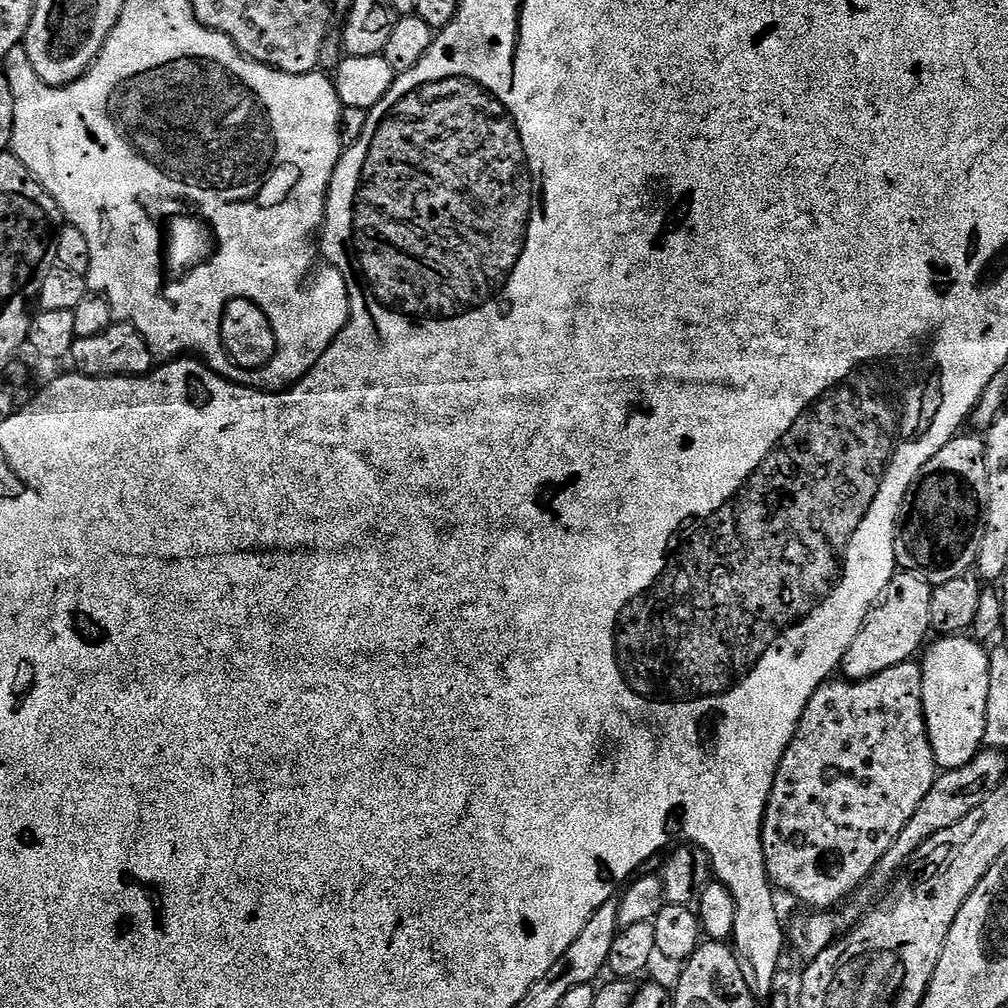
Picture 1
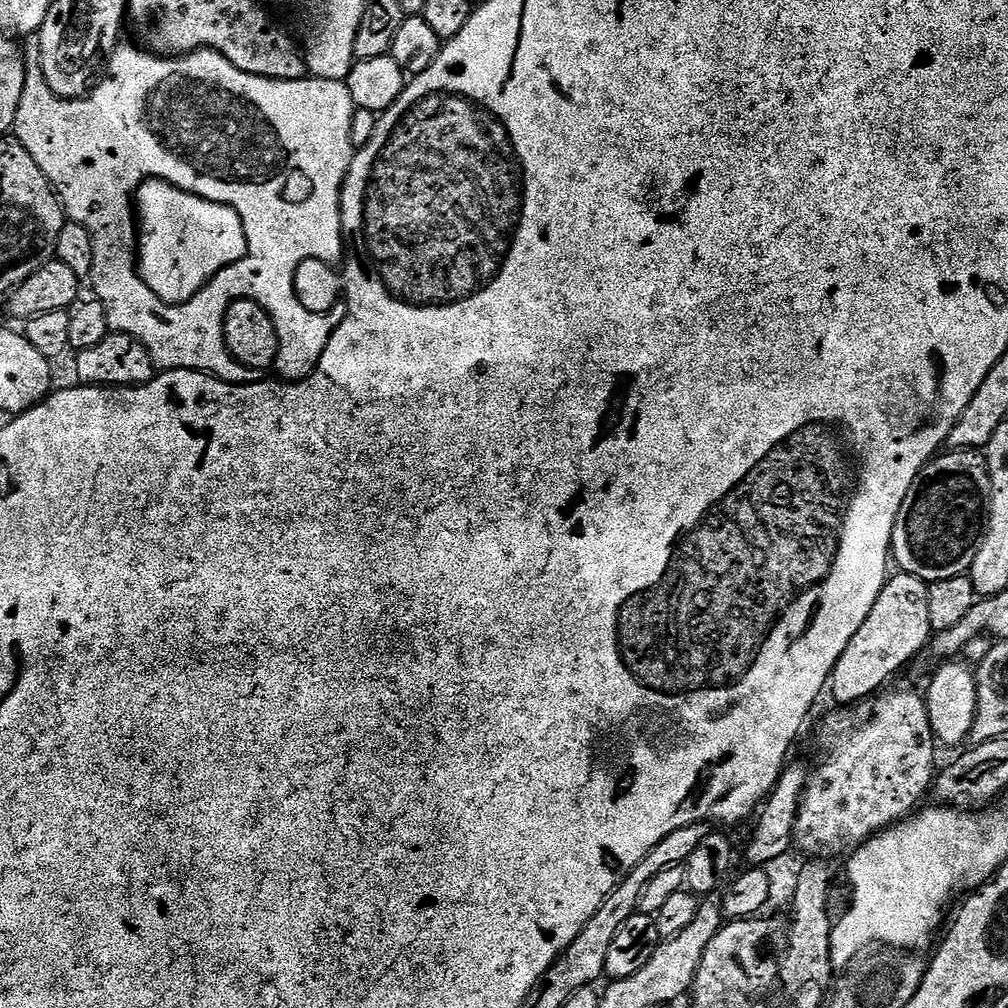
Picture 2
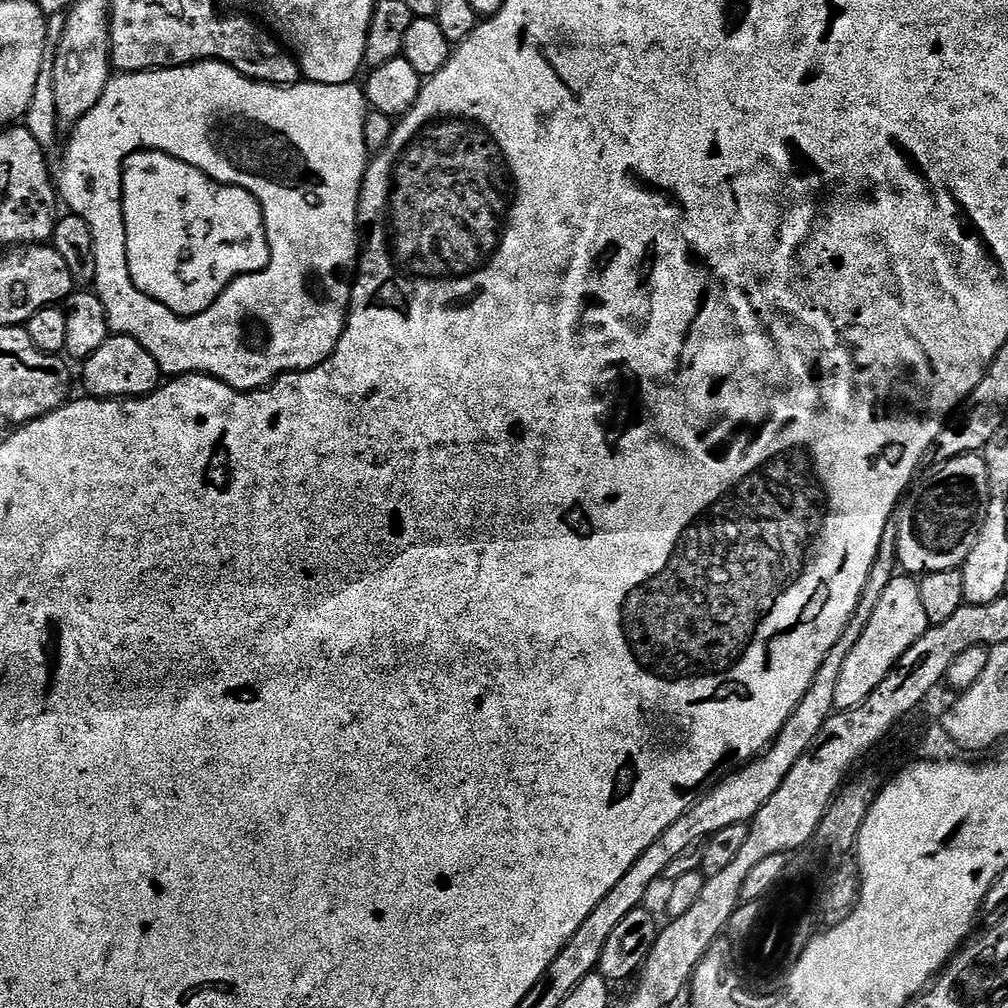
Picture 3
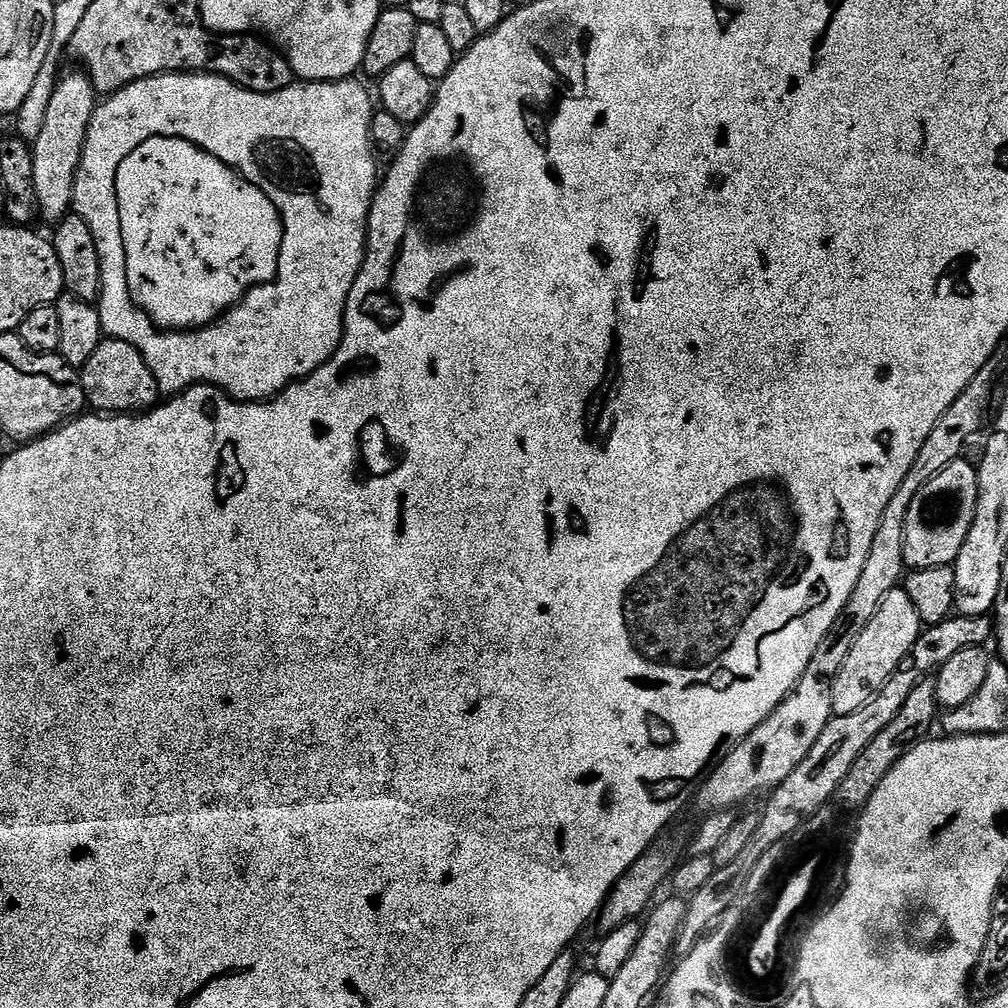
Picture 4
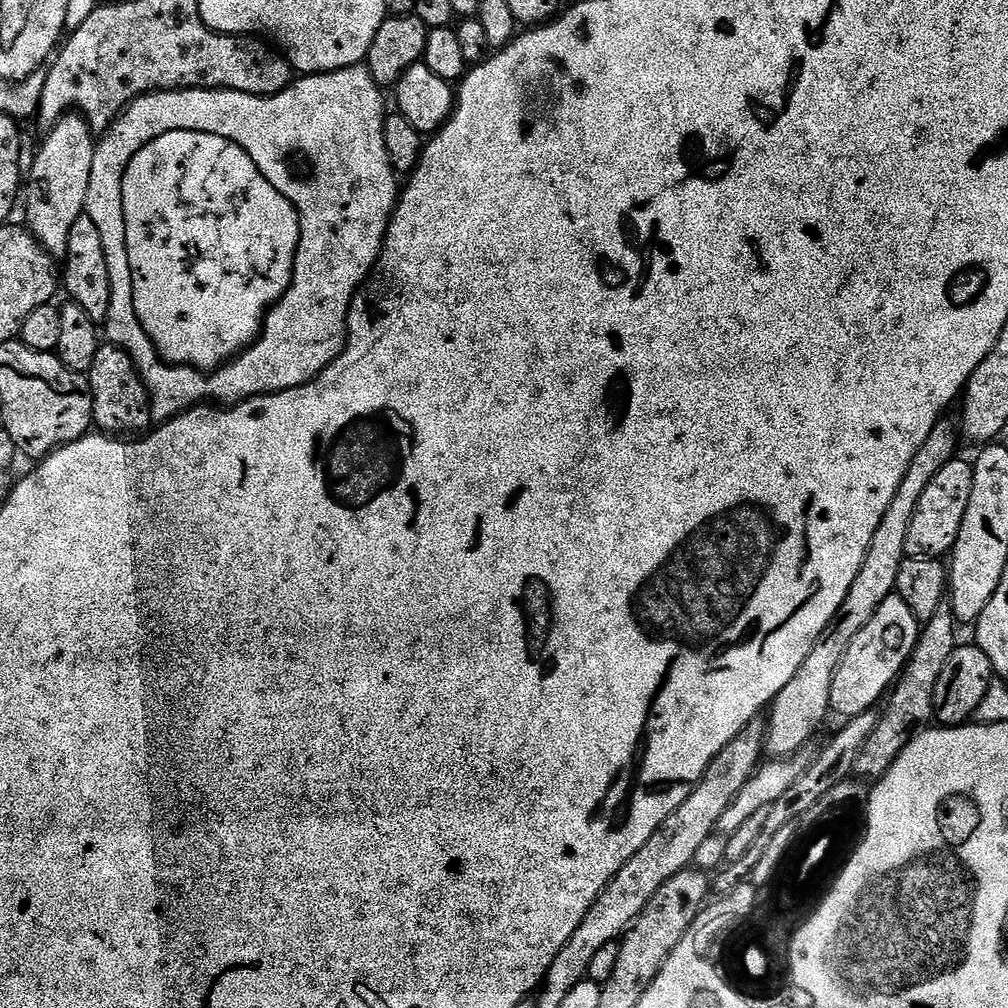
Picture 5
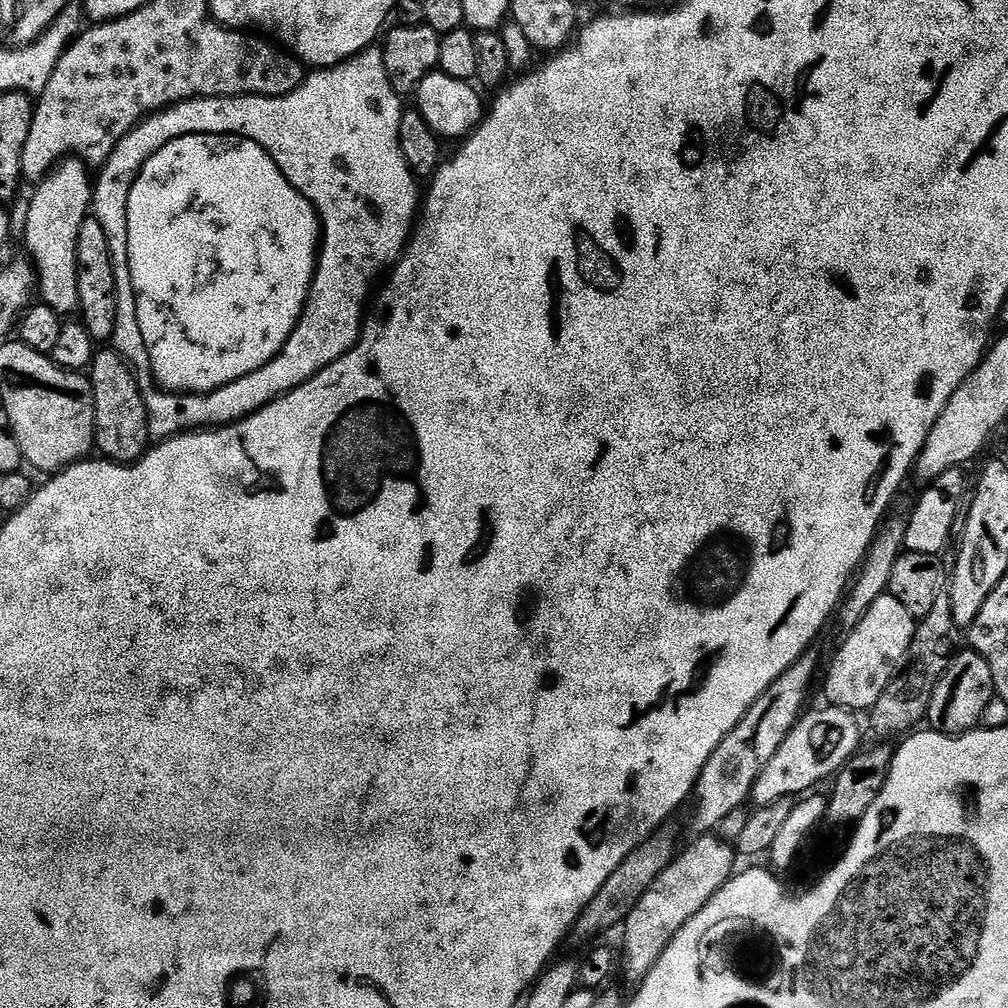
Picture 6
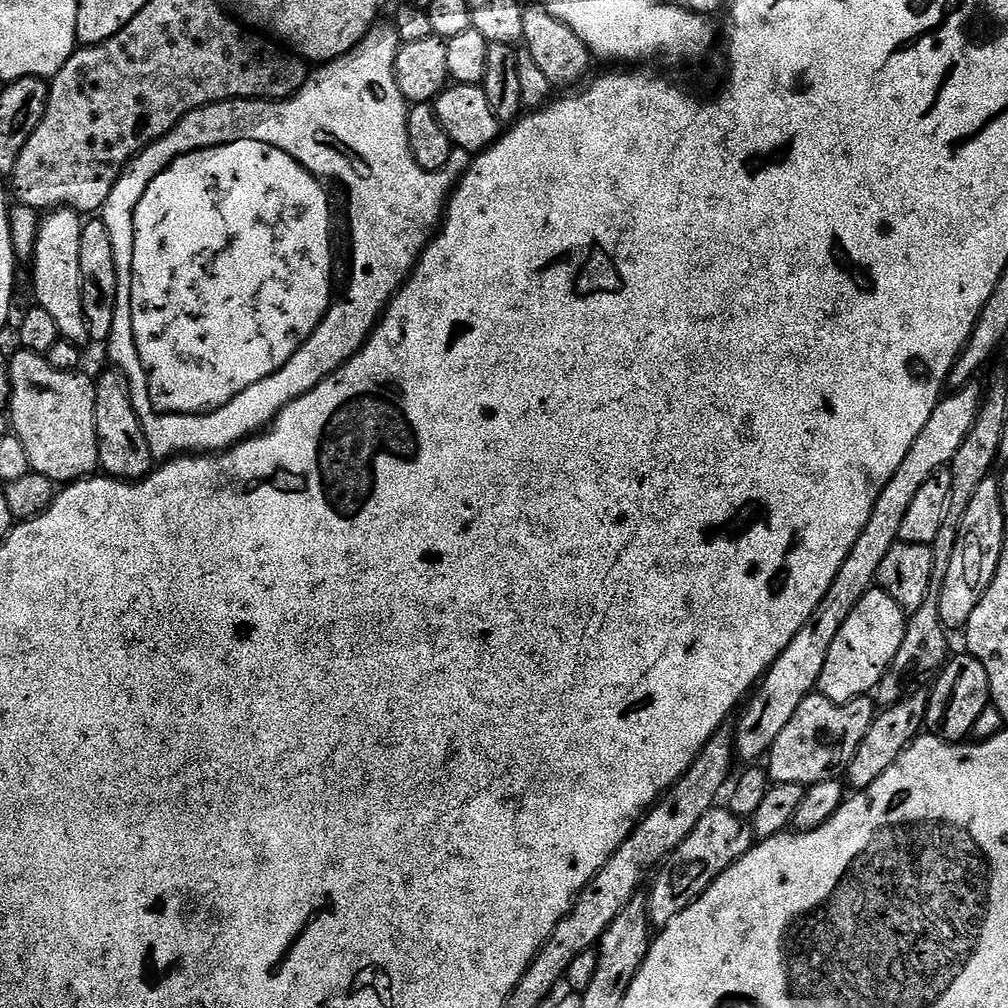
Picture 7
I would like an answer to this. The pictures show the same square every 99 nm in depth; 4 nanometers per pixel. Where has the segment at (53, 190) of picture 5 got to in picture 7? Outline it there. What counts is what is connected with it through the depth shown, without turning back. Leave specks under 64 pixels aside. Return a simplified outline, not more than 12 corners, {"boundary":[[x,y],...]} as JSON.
{"boundary":[[74,208],[40,221],[35,303],[63,339],[89,343]]}

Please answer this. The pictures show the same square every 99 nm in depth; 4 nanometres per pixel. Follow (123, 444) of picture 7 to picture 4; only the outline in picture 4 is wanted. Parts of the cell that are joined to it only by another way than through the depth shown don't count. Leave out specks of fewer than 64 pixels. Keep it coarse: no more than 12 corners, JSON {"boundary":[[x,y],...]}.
{"boundary":[[105,338],[80,372],[93,409],[143,414],[161,403],[130,342]]}

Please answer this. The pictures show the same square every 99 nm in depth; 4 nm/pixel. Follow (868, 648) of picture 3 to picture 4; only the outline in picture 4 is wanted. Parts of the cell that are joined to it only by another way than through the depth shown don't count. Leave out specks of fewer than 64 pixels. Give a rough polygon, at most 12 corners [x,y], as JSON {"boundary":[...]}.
{"boundary":[[890,590],[832,683],[833,716],[871,702],[921,631]]}

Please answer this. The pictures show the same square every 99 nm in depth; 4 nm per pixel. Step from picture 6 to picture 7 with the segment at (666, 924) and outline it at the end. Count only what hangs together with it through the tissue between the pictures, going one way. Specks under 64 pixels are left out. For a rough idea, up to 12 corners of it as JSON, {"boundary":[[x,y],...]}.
{"boundary":[[714,806],[646,892],[663,926],[748,853],[751,823]]}

